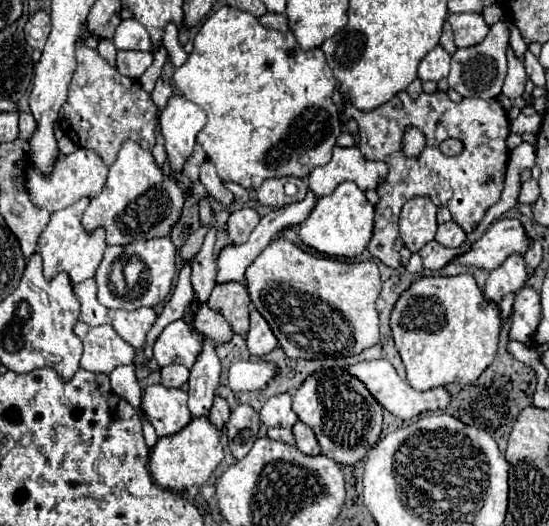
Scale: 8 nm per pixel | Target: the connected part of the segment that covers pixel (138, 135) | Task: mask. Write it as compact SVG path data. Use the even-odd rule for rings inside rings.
M82 39L76 43L76 61L78 65L68 87L68 99L58 117L62 131L74 141L74 145L96 151L106 165L116 161L122 143L128 139L140 143L144 149L152 149L158 107L154 107L142 85L120 75L98 55L98 51L86 47Z

